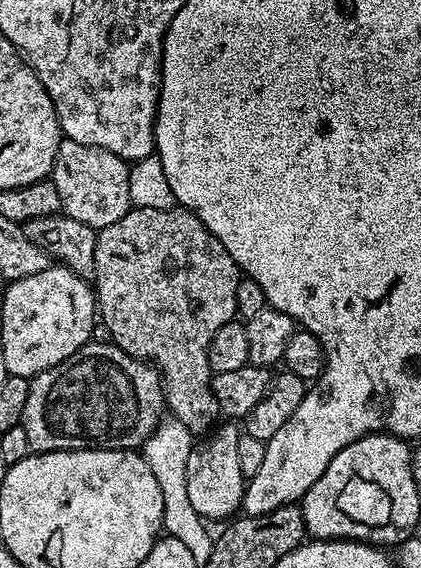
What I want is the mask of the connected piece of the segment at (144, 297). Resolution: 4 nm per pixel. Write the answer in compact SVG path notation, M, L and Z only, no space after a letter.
M133 207L117 223L109 223L109 227L98 230L95 234L97 239L97 251L95 252L95 276L93 278L93 288L97 302L97 313L101 318L101 325L107 328L110 340L121 351L125 351L131 357L138 357L148 363L154 363L161 370L161 380L163 382L163 400L165 409L174 420L185 423L189 427L192 435L207 435L216 428L221 417L219 401L211 390L211 378L213 376L209 363L207 349L210 347L213 335L217 335L220 327L225 327L225 323L236 320L237 314L237 283L241 276L239 265L231 256L229 251L203 226L201 219L193 215L185 208L174 207L172 209L154 210L153 207L136 208Z

